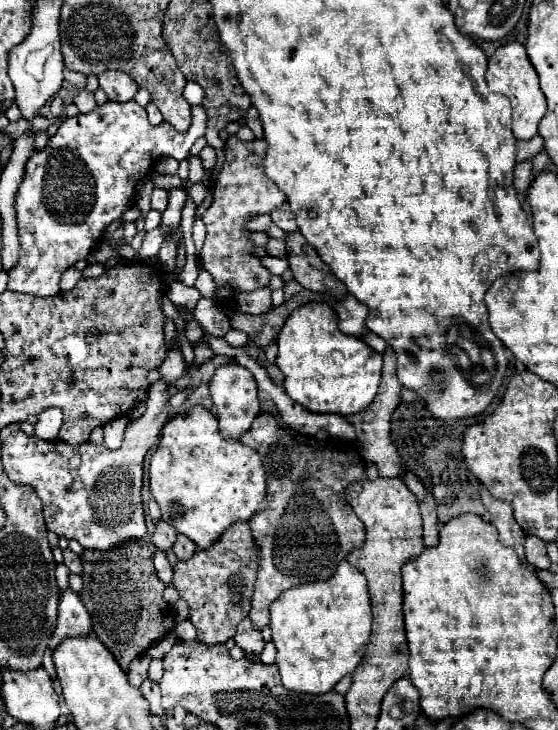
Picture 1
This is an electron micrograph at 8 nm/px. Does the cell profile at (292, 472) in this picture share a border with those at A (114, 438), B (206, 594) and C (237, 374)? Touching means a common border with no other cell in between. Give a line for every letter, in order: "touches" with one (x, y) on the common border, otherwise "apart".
A: apart
B: touches (258, 565)
C: touches (250, 426)

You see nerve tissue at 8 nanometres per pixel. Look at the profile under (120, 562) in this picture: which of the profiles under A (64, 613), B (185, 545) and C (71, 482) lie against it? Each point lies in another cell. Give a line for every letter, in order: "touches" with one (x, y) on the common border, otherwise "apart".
A: touches (88, 612)
B: apart
C: touches (116, 546)

